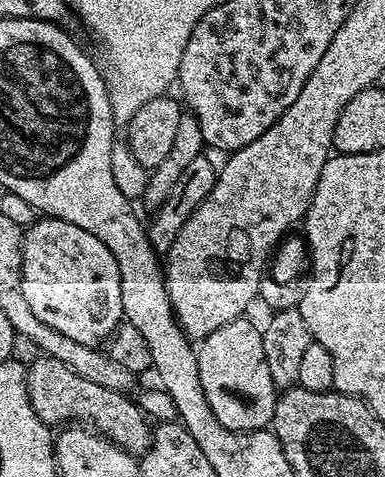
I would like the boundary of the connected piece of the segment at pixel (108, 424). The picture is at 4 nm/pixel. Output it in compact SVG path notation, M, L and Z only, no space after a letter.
M41 354L33 363L27 364L27 368L30 405L34 405L34 413L38 413L41 424L52 429L61 425L87 425L132 455L139 457L148 452L153 428L135 398L128 399L132 397L123 391L111 391L102 385L94 385L94 381L78 377L74 369L69 369L62 365L62 361L49 355Z

